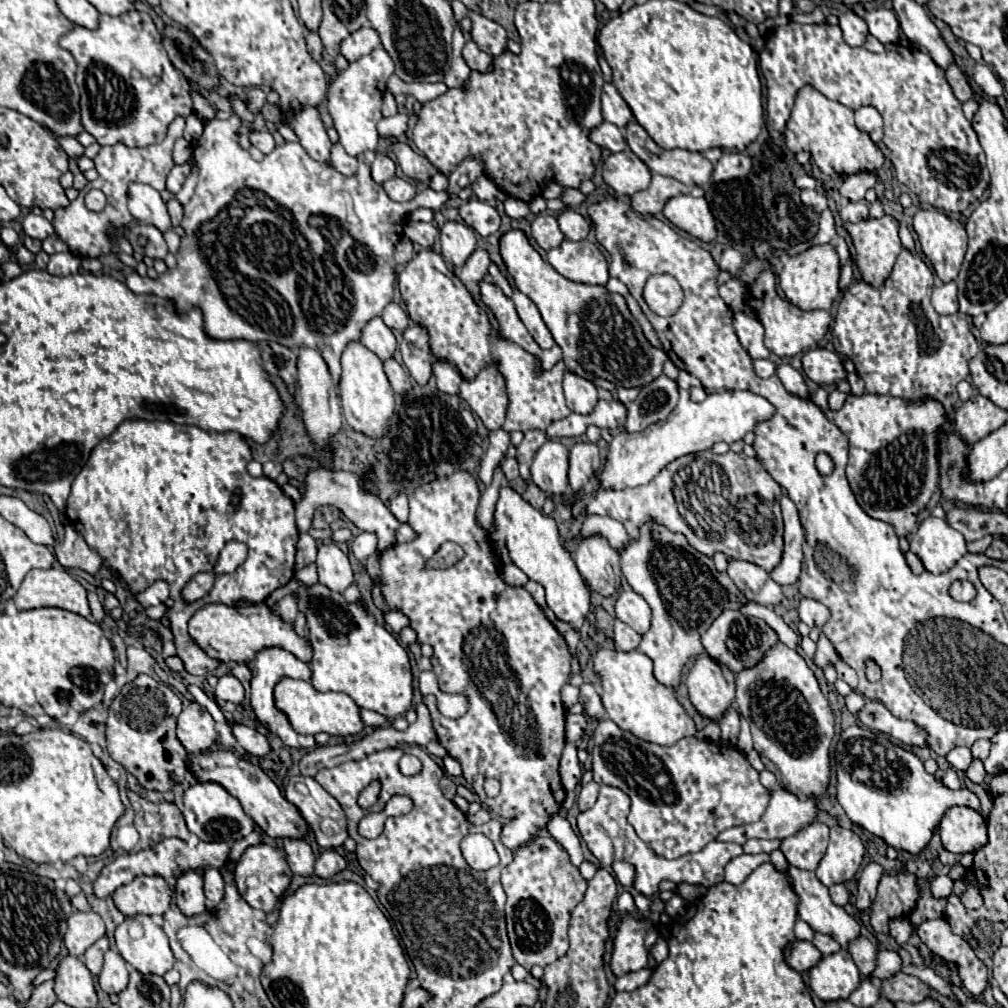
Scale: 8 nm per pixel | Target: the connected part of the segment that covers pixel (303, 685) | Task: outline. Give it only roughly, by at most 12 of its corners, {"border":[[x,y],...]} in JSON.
{"border":[[288,677],[276,709],[296,733],[344,737],[364,729],[346,693]]}

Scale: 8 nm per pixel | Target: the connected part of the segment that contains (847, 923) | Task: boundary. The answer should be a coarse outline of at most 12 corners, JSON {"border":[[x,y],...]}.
{"border":[[778,849],[770,861],[790,873],[800,919],[848,949],[860,923],[832,903],[812,871],[790,867]]}

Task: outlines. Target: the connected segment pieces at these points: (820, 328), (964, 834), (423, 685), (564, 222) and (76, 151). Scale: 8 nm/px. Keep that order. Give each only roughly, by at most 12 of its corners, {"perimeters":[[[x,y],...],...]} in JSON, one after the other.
{"perimeters":[[[772,271],[748,289],[764,345],[792,357],[816,345],[828,311],[802,311],[776,293]],[[950,807],[938,825],[944,849],[974,853],[988,843],[986,821]],[[422,671],[418,687],[422,695],[436,695],[438,681],[432,671]],[[566,209],[558,223],[570,241],[582,241],[590,233],[590,223],[580,213]],[[56,137],[62,149],[72,157],[80,159],[84,147],[74,137]]]}

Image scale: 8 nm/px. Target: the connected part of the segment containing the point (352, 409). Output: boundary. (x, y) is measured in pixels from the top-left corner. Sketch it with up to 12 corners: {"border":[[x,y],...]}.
{"border":[[362,343],[342,353],[338,395],[346,423],[388,435],[394,391]]}

